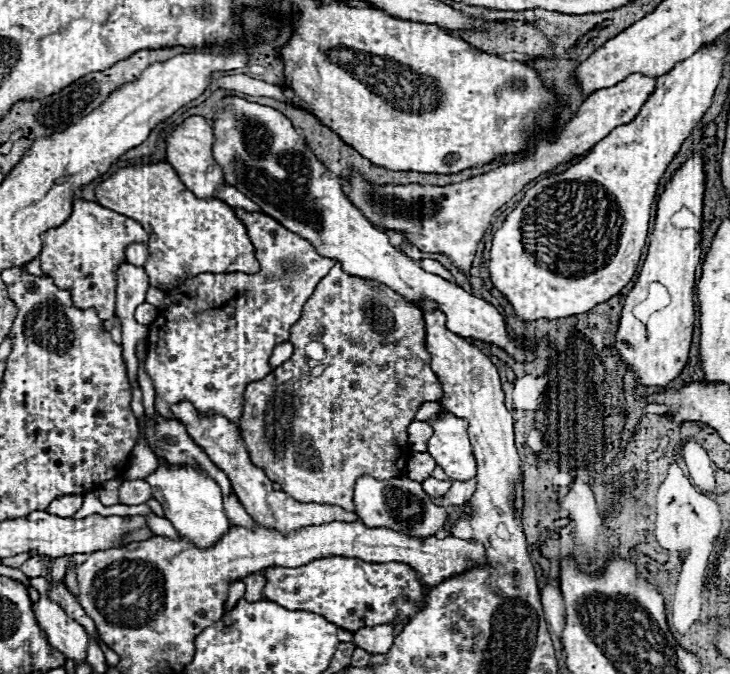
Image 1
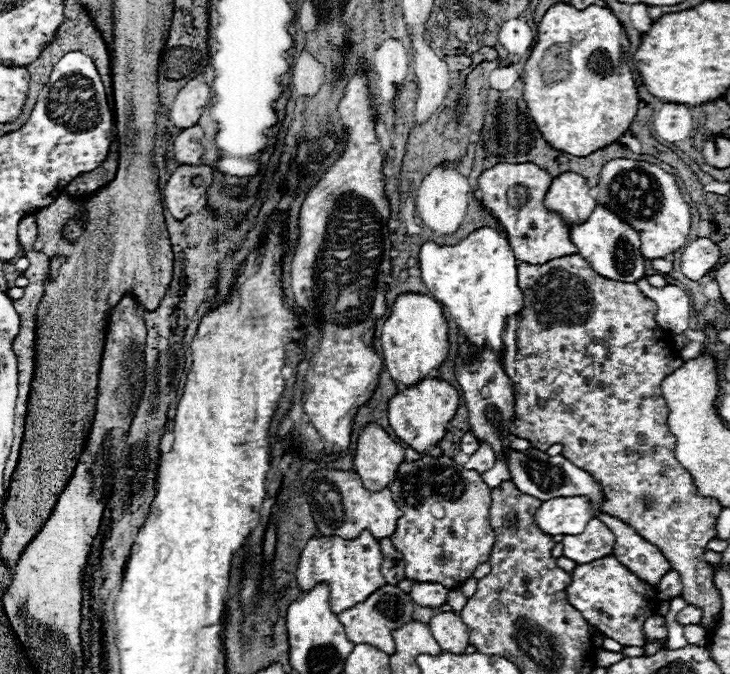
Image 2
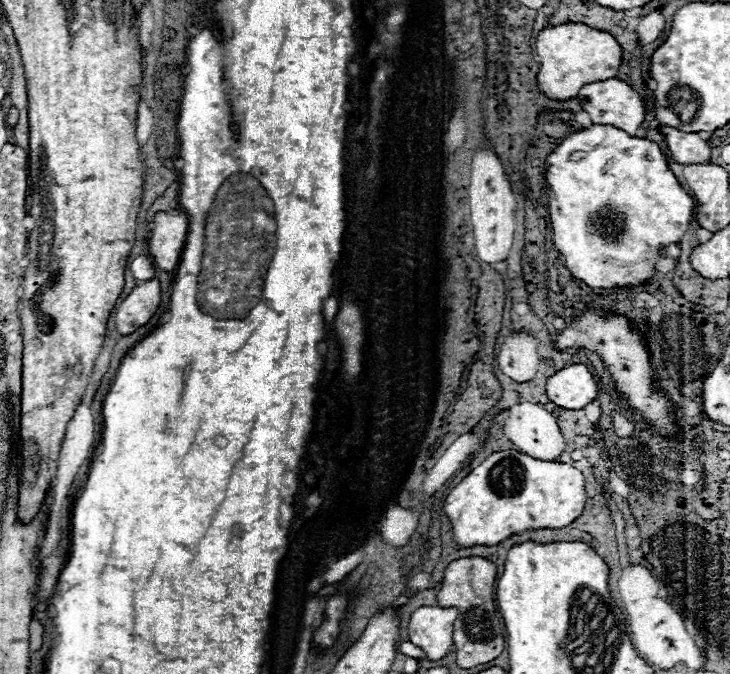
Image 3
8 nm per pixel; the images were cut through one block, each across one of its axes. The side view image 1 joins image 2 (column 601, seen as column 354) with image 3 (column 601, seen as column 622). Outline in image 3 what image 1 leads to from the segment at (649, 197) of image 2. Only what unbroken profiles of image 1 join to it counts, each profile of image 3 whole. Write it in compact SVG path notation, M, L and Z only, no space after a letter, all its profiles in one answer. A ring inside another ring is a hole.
M608 78L608 80L598 80L592 84L586 84L578 92L578 100L582 108L590 114L592 124L604 124L604 126L614 126L630 136L636 134L636 130L644 122L644 98L624 80L618 78Z

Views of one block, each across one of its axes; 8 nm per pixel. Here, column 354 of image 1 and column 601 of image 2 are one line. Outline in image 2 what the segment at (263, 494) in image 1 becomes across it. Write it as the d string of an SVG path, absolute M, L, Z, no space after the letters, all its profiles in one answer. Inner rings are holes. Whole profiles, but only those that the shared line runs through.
M598 514L598 518L608 524L608 528L612 530L612 534L616 536L614 542L614 550L612 554L628 568L632 570L638 578L642 578L644 582L658 586L660 578L672 568L670 562L664 558L664 554L650 544L648 540L640 538L628 524L624 524L622 520L608 516L608 514Z

